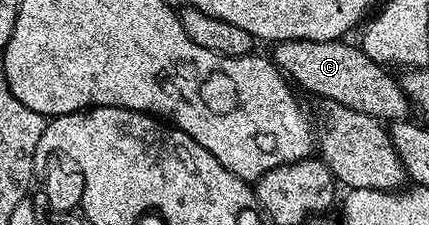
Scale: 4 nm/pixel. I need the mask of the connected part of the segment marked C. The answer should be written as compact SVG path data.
M293 39L292 41L284 41L283 43L273 44L272 54L273 63L278 66L279 71L290 80L291 84L303 87L306 91L311 91L314 95L323 95L323 100L331 103L339 103L348 109L356 109L356 113L368 113L372 117L383 121L402 121L407 118L406 114L411 114L412 104L407 99L401 82L397 78L394 79L389 75L387 68L381 63L372 61L372 57L368 57L362 51L361 46L354 47L350 41L342 39L333 39L332 41L300 41Z

